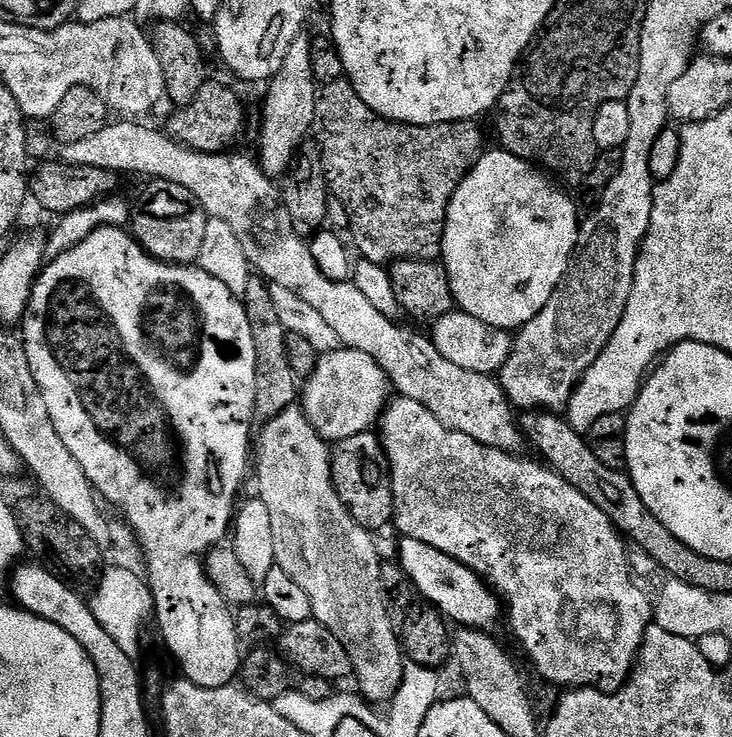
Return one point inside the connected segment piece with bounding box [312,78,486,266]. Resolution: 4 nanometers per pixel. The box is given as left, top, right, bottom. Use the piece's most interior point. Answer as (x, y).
(395, 181)

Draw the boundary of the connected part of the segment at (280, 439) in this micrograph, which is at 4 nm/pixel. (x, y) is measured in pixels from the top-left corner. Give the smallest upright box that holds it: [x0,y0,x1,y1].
[254,406,406,706]

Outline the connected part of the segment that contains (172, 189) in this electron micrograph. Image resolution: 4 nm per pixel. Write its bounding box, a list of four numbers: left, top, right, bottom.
[130,180,210,265]

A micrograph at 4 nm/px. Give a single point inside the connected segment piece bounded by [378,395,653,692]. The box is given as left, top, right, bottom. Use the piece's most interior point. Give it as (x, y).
(561, 567)

